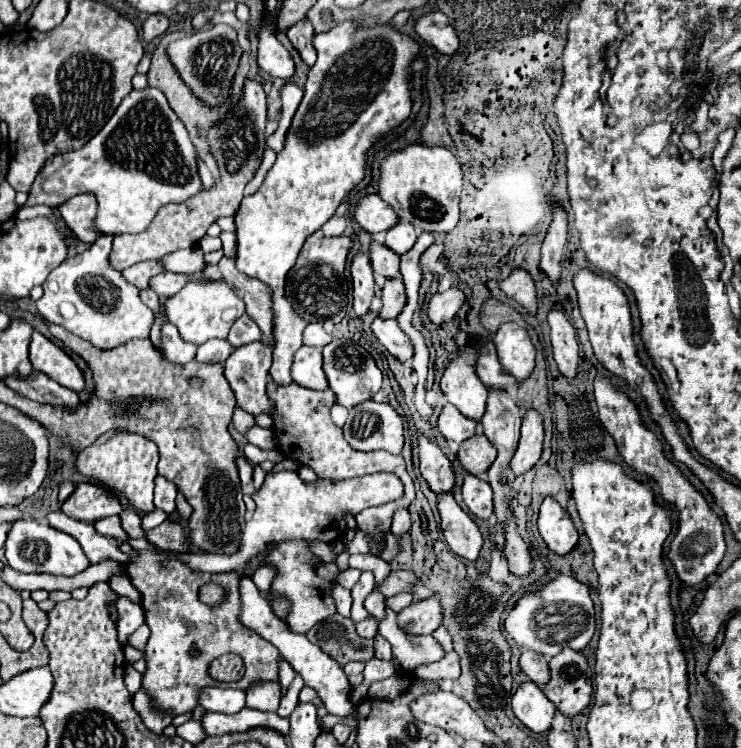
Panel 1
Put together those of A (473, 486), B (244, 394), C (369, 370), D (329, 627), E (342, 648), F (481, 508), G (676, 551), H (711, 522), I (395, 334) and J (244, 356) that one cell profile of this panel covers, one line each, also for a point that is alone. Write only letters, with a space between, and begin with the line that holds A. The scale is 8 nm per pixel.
A F
B J
C
D E
G H
I

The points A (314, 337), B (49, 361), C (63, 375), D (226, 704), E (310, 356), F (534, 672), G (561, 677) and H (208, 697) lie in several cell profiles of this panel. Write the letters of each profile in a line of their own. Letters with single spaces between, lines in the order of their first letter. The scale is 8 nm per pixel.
A
B C
D H
E
F
G

